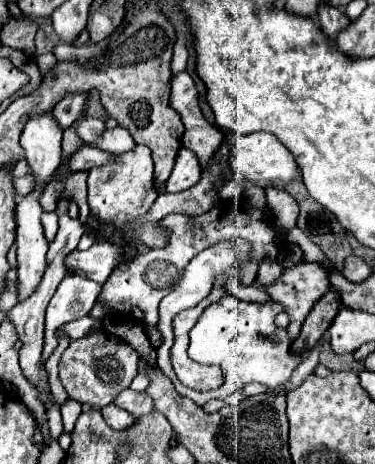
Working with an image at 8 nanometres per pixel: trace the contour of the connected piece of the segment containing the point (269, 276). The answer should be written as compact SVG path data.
M264 261L264 263L260 263L260 269L258 269L258 281L262 285L274 283L274 279L278 279L280 273L282 273L282 267L280 265L274 265L270 261Z

